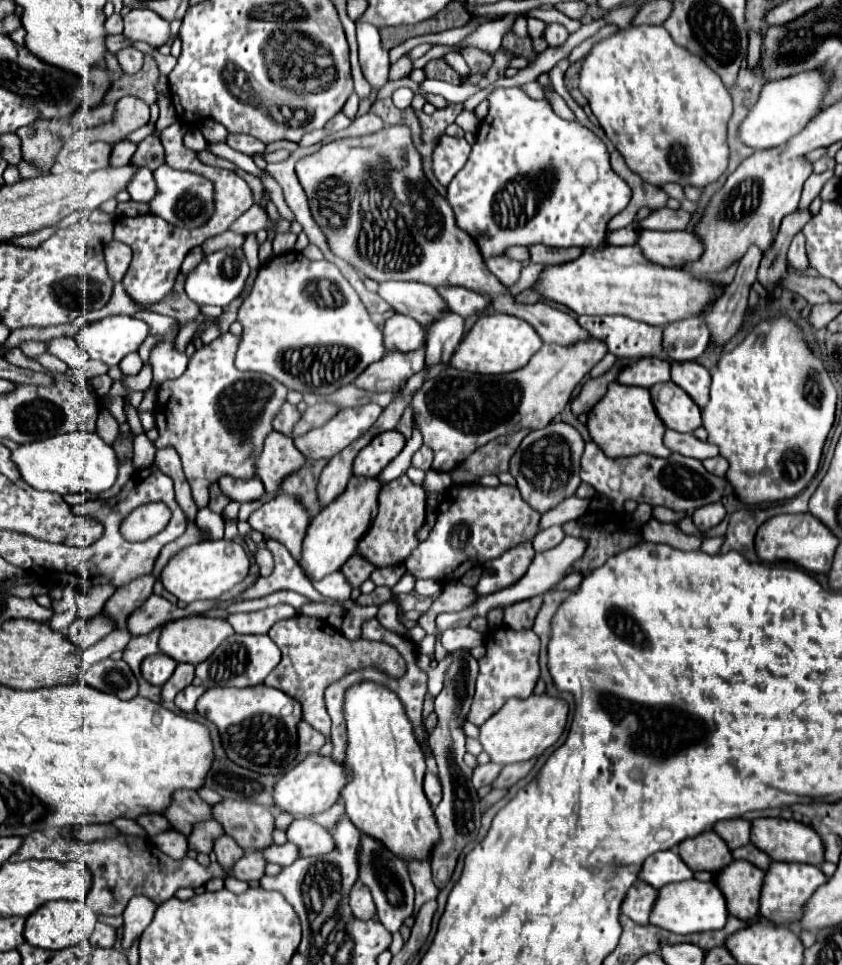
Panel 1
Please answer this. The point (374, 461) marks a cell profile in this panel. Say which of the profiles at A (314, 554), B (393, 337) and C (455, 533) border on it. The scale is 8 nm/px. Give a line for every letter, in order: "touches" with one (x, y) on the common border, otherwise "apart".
A: touches (365, 476)
B: apart
C: apart

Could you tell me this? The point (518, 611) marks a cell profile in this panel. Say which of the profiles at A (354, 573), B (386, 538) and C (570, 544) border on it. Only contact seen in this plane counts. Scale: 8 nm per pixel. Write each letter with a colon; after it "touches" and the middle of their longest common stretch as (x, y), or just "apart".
A: apart
B: apart
C: touches (524, 599)

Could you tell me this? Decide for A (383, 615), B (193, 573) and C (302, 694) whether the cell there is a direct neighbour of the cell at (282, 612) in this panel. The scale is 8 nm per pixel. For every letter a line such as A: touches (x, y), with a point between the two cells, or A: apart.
A: apart
B: apart
C: touches (280, 620)

